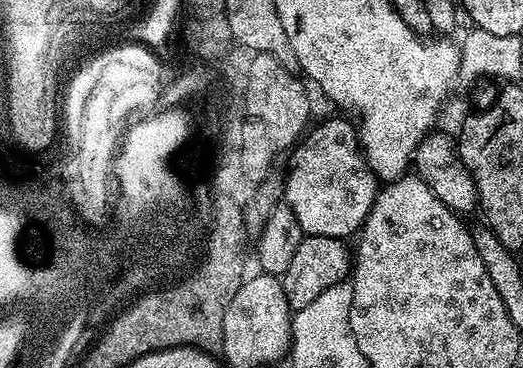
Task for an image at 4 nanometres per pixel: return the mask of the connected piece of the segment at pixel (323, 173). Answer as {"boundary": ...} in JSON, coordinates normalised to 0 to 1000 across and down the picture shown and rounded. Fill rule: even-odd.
{"boundary":[[[621,329],[604,334],[574,378],[572,394],[558,410],[560,454],[553,462],[545,495],[541,484],[541,549],[564,576],[564,598],[572,598],[572,620],[583,641],[625,641],[667,652],[698,611],[702,587],[721,541],[725,486],[706,446],[621,446]]]}

